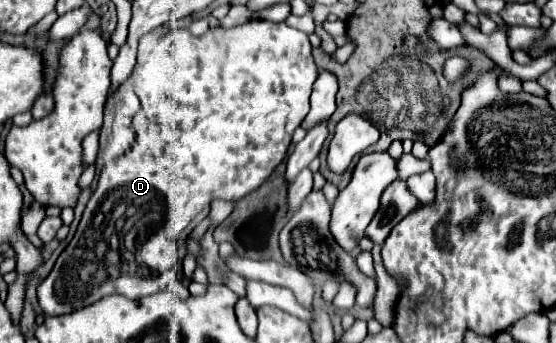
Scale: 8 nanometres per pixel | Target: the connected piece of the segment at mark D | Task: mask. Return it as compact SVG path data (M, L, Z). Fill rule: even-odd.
M251 20L251 22L247 22L243 26L235 26L235 28L209 30L201 38L191 36L189 30L185 30L185 28L171 30L157 44L157 48L149 56L149 62L135 76L135 92L141 100L141 112L133 118L133 128L135 128L135 134L137 134L133 148L125 156L117 158L113 164L103 166L97 190L89 198L89 204L83 212L83 218L79 222L75 238L69 242L69 246L57 258L55 268L51 270L51 274L37 288L37 298L39 298L39 304L41 304L43 312L47 316L71 314L79 308L95 304L97 300L101 300L103 296L109 296L109 294L121 294L129 300L139 300L139 298L145 298L145 296L151 296L151 294L157 294L161 290L165 290L167 284L171 280L175 280L175 268L177 268L175 238L177 238L177 234L181 234L181 226L177 226L175 222L193 220L199 212L207 212L209 204L215 198L237 202L239 198L243 198L243 194L249 194L251 190L257 190L269 178L269 174L275 170L275 166L279 166L279 162L283 162L295 128L301 124L301 120L309 112L309 96L311 96L311 88L313 88L317 76L319 76L319 70L313 62L311 44L309 44L307 34L287 26L285 22L275 24L275 22L267 22L267 20Z

